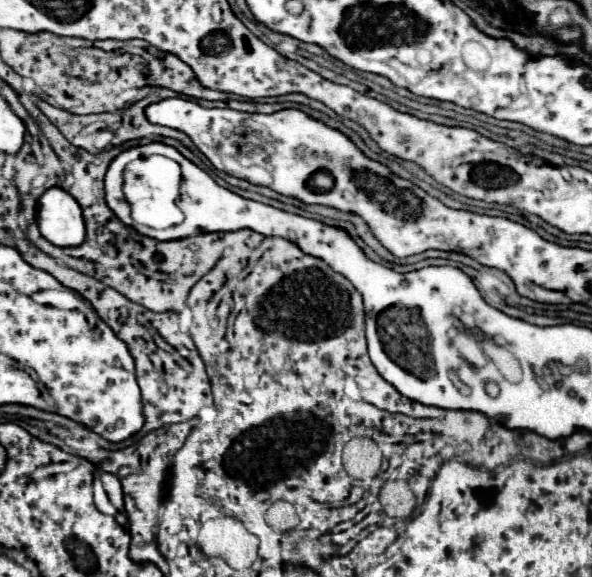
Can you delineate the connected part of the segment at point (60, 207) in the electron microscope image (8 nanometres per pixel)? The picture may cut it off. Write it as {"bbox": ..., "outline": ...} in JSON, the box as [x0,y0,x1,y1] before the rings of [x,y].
{"bbox":[38,187,84,247],"outline":[[[50,187],[38,199],[40,233],[58,247],[78,247],[84,241],[84,219],[78,201],[60,187]]]}

